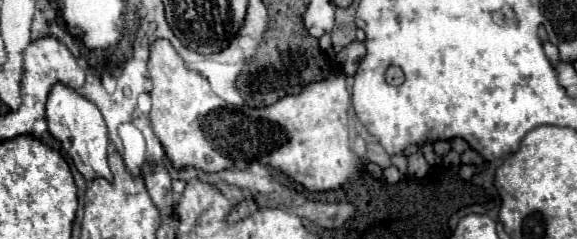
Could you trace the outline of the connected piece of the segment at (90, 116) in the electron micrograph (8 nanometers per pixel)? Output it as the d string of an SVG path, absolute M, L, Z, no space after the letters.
M55 84L47 100L47 124L49 124L51 136L61 142L63 150L69 154L75 168L83 174L87 182L95 178L105 178L109 182L113 180L113 174L107 164L107 148L109 148L107 126L95 104L79 96L75 90L63 84Z

